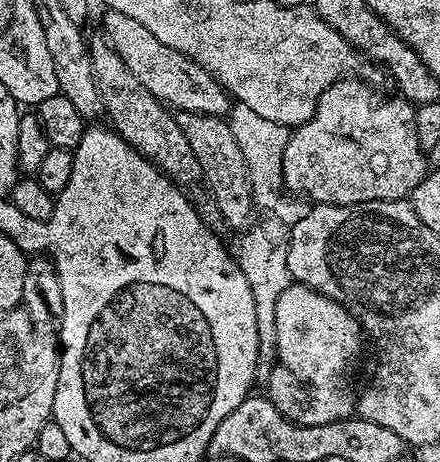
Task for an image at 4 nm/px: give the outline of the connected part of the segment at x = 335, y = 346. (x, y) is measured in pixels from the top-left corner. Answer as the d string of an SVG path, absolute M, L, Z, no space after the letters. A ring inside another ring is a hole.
M290 284L284 291L284 295L280 295L280 299L276 299L276 347L274 348L276 356L274 366L268 378L268 384L270 384L270 390L268 390L270 402L289 421L293 421L296 425L323 425L324 423L332 423L333 421L342 421L344 418L351 416L356 409L356 389L350 386L350 376L353 375L354 364L357 363L358 356L362 353L362 337L364 341L364 329L358 318L354 314L349 313L340 303L336 303L332 299L320 295L314 289L307 287L307 285Z

